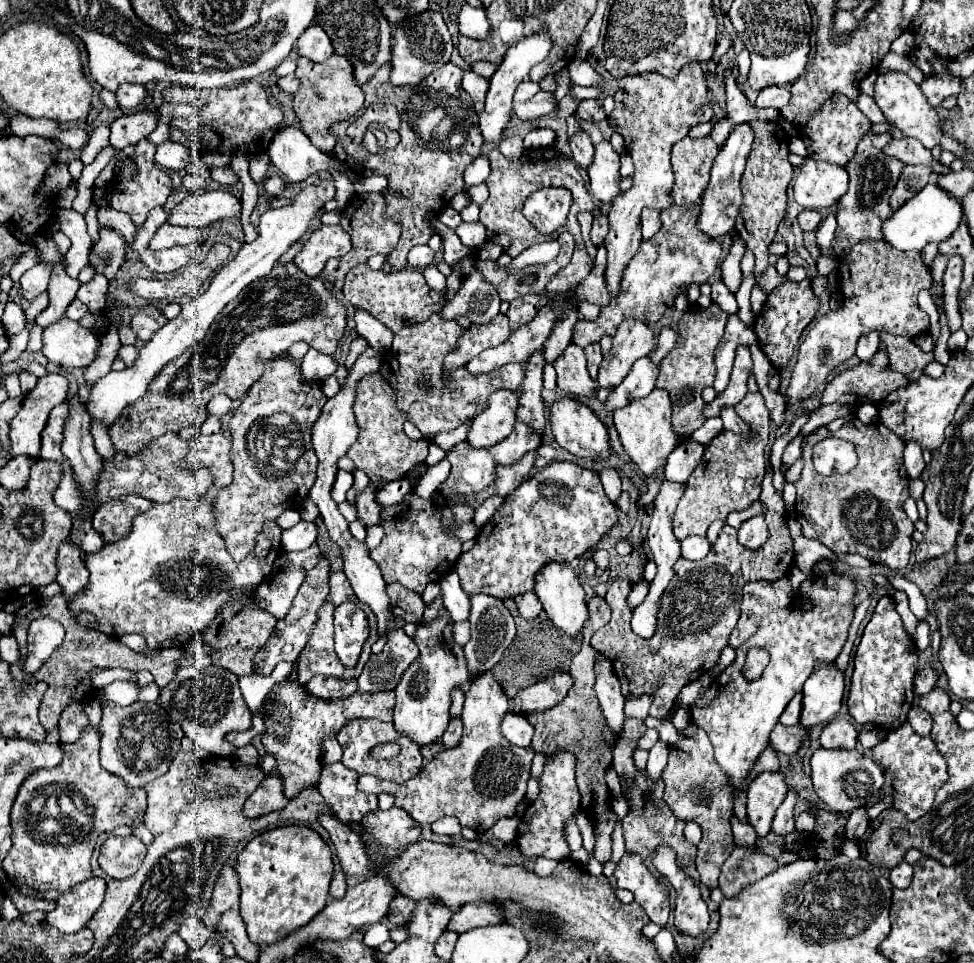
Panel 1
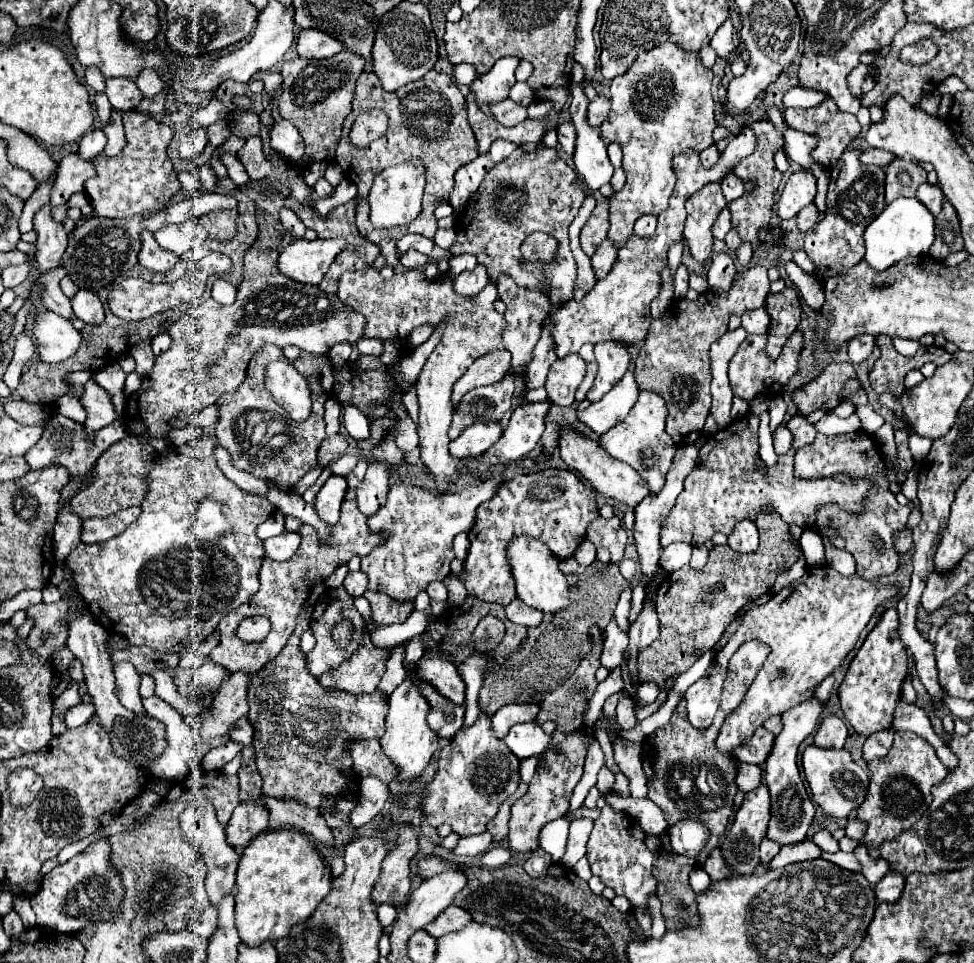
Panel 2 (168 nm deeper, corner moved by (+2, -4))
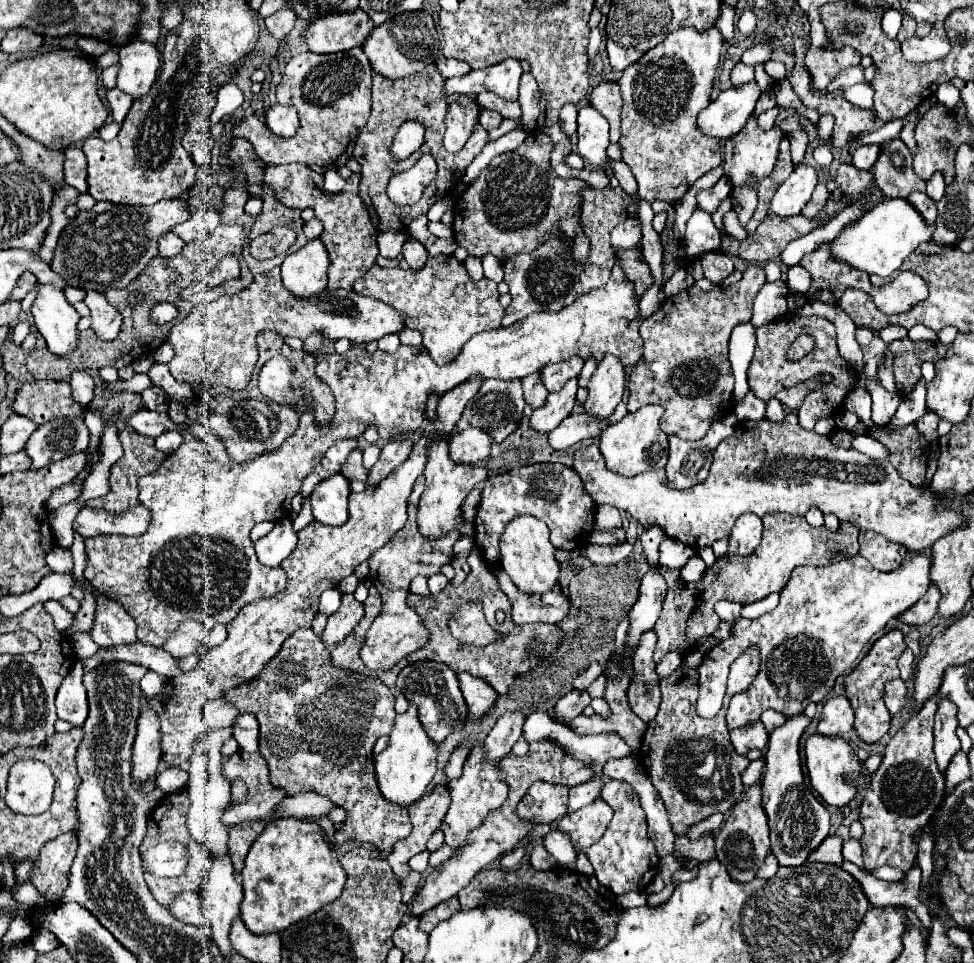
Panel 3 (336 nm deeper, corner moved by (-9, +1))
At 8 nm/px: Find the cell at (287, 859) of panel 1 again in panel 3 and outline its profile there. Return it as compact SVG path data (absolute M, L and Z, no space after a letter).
M286 817L286 819L274 819L266 825L264 833L256 837L252 843L248 855L246 855L246 865L242 869L242 887L244 887L244 899L240 903L240 917L244 925L256 933L256 935L266 935L266 933L280 933L292 923L320 911L324 905L336 901L344 889L346 883L346 873L340 867L336 849L328 841L324 829L312 821L312 819L296 819L296 817Z

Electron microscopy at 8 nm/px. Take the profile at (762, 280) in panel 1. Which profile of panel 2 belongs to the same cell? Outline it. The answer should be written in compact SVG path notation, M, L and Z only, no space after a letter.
M751 266L743 274L735 276L735 284L729 292L703 292L697 302L687 298L673 300L669 310L661 320L653 320L645 344L635 360L635 376L641 390L653 390L665 398L669 408L667 432L677 446L687 446L695 442L701 432L705 418L709 414L711 394L709 394L709 346L727 332L731 314L741 316L745 310L755 310L765 306L769 294L767 268Z

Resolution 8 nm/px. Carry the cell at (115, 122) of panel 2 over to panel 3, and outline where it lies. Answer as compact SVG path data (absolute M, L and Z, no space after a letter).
M118 87L108 89L106 91L106 99L108 99L108 105L110 105L110 111L112 111L114 121L116 123L122 123L124 117L126 117L126 113L128 113L128 109L132 107L132 101L134 99L130 95L126 95L124 91L120 91Z

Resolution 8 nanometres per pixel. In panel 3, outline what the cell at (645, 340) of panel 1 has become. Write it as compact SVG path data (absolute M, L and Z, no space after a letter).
M604 357L588 383L584 413L592 415L600 423L606 421L614 413L616 405L622 401L624 389L626 389L626 369L620 367L618 359Z

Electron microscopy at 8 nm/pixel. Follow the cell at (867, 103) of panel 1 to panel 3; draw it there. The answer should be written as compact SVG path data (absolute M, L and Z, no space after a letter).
M862 83L862 85L854 85L850 89L844 89L844 95L850 103L864 107L864 109L872 109L872 95L874 89L870 87L870 83Z

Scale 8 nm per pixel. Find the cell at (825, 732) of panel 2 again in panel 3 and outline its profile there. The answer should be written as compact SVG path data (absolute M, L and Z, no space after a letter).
M844 695L830 697L824 701L820 721L818 721L820 735L838 737L838 735L848 733L852 725L854 725L854 711L852 711L850 701Z

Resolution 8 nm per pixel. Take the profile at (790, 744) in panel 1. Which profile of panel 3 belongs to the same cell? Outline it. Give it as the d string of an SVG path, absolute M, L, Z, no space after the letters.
M754 721L748 727L738 727L738 729L730 729L730 741L734 745L734 749L740 755L746 755L750 749L764 749L766 741L768 741L768 733L762 725L762 721Z

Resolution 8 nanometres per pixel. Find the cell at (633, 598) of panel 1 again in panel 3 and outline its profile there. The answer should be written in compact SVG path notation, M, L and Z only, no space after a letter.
M591 663L591 665L573 681L573 687L579 691L585 691L592 682L604 673L605 666L600 663Z

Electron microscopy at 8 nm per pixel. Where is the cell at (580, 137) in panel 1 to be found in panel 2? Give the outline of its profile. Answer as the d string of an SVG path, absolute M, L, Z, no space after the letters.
M563 122L557 126L557 136L559 136L559 144L565 150L567 156L573 156L575 152L575 140L577 140L577 132L575 126L571 122Z

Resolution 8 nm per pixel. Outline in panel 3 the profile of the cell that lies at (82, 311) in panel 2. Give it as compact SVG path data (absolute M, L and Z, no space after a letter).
M88 291L84 303L90 309L90 319L92 319L90 329L96 333L96 337L102 339L102 341L116 339L118 333L120 333L122 315L106 301L104 293Z

